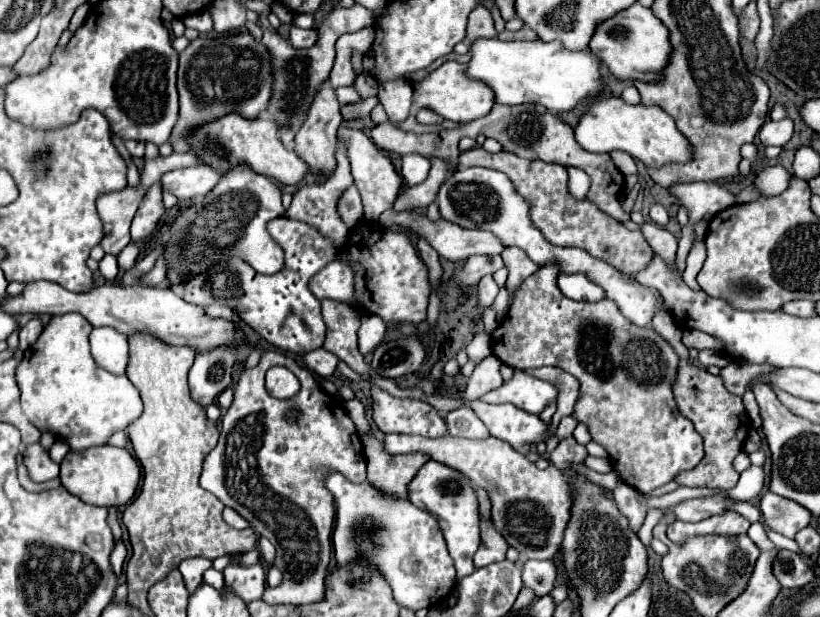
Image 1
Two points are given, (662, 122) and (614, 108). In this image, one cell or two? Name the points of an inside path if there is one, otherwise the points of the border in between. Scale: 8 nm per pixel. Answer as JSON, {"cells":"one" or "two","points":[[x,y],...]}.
{"cells":"one","points":[[635,121]]}

